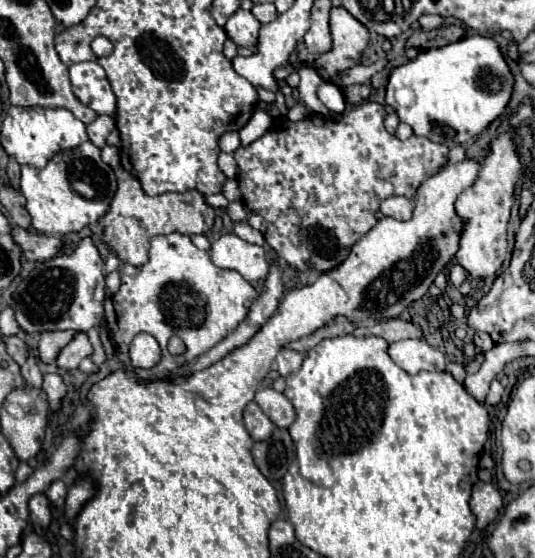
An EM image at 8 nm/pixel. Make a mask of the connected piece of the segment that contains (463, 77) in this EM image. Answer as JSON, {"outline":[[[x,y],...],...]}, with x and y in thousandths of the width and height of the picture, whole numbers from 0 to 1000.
{"outline":[[[886,61],[822,86],[789,90],[774,108],[740,118],[725,136],[721,186],[740,197],[748,219],[763,222],[778,244],[819,258],[871,258],[946,197],[957,161],[961,136],[931,75]]]}

